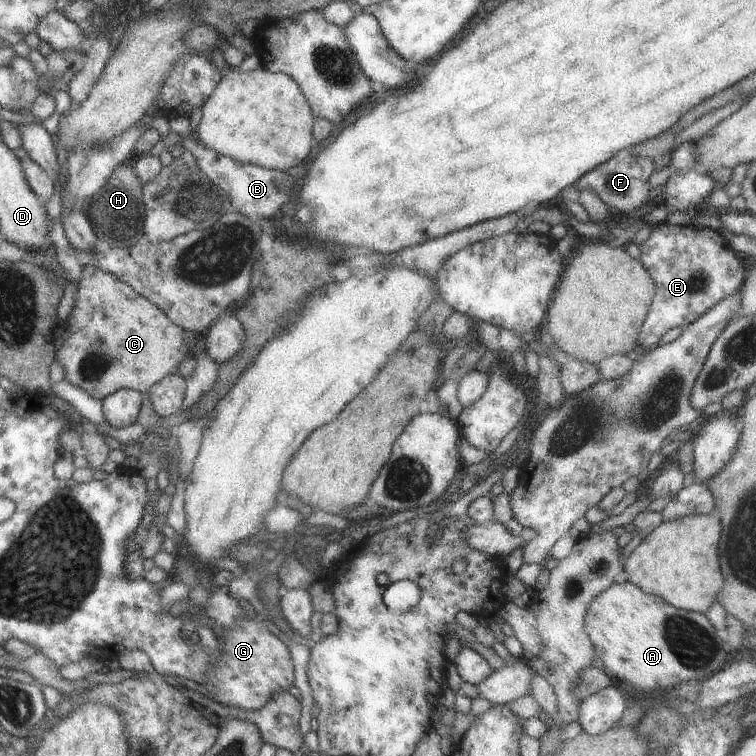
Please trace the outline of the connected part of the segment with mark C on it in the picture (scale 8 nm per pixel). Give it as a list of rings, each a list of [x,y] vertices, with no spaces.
[[[93,266],[82,267],[81,277],[77,280],[73,308],[68,319],[61,323],[61,329],[67,329],[67,336],[55,350],[54,359],[63,370],[62,379],[83,390],[91,398],[101,400],[121,388],[137,390],[143,394],[161,377],[175,373],[181,360],[192,355],[189,346],[181,337],[182,328],[173,324],[161,309],[135,294],[132,288],[119,282],[112,274],[97,270]]]

